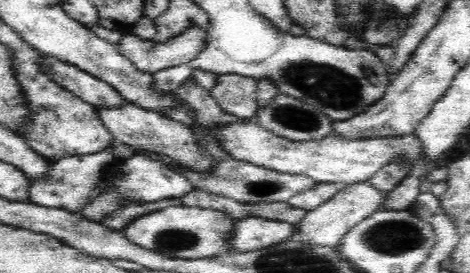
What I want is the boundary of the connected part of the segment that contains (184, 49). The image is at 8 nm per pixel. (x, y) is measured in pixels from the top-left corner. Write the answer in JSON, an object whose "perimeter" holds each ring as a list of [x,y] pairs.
{"perimeter":[[[190,26],[163,42],[141,41],[124,29],[121,31],[122,44],[117,45],[121,53],[131,58],[137,68],[152,73],[189,64],[205,48],[206,32],[199,26]]]}

